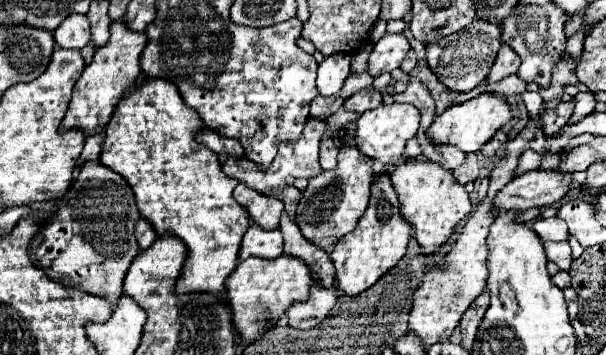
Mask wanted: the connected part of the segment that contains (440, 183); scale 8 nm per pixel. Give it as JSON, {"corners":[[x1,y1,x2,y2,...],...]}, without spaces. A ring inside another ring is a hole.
{"corners":[[405,159,391,171,391,183,399,195,401,215,415,227,415,239,423,253,435,253,443,245,453,227,471,213,471,201,465,187,455,181,453,171,447,171,429,159]]}

